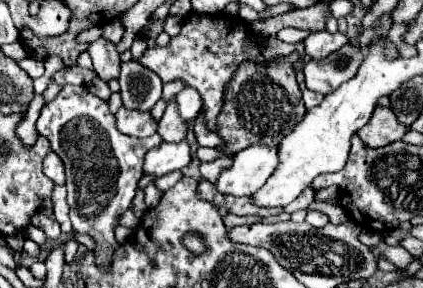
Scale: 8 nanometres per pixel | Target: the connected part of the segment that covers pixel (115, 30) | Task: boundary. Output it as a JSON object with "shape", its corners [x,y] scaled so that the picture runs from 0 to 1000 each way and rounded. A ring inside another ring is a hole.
{"shape":[[[267,66],[267,73],[258,73],[258,80],[243,87],[243,122],[239,128],[248,128],[253,142],[277,149],[291,128],[291,108],[296,108],[296,94],[286,87],[286,73],[281,66]]]}

